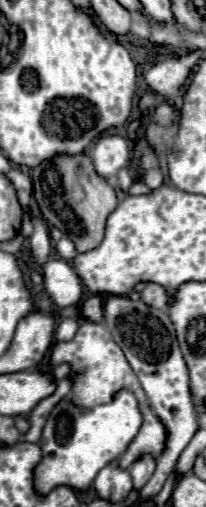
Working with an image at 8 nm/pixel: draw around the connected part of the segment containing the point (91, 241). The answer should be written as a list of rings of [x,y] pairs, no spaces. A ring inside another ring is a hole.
[[[86,153],[54,155],[54,159],[48,159],[46,163],[30,169],[30,177],[34,185],[34,199],[42,217],[50,227],[60,229],[68,239],[72,239],[78,253],[90,251],[102,243],[106,219],[118,205],[118,197],[108,179],[102,179],[102,175],[94,171],[94,163]],[[78,187],[82,193],[80,199],[76,197]]]

